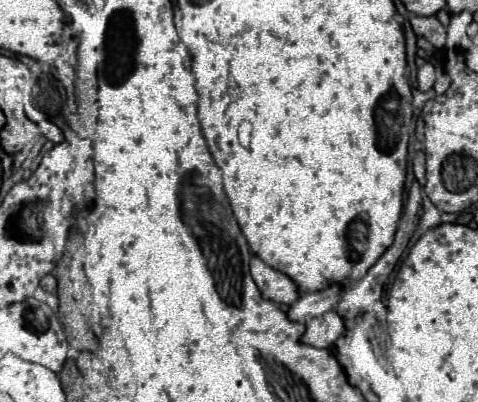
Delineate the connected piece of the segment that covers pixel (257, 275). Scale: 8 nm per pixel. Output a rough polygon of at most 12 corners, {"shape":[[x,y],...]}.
{"shape":[[251,259],[261,297],[291,305],[299,295],[285,273]]}

